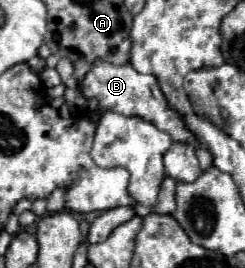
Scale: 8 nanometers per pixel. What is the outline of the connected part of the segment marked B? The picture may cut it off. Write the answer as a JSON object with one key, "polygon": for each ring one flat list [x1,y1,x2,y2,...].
{"polygon":[[62,58,58,62,56,70,60,72,60,78,62,78,62,82,68,88,72,88,72,90,80,88,86,98,96,98,100,102,102,110,114,110,118,114,140,116,140,118,146,118,148,122,154,122,160,130,168,132,172,136,172,140,194,144,196,150,198,150,198,160,200,160,202,170,206,170,206,168,212,166,212,154,208,150,200,148,198,140,184,128,182,120,178,118,178,114,168,108,168,102,166,102,166,98,164,98,164,94,162,94,162,90,160,90,160,86,158,86,158,82,156,82,154,76,138,74,130,64,126,64,126,66,114,66,110,62,102,62,100,58,98,58,98,62,94,62,94,66,86,72,86,76,80,82,74,78,74,66,72,66,72,62,68,58]]}

